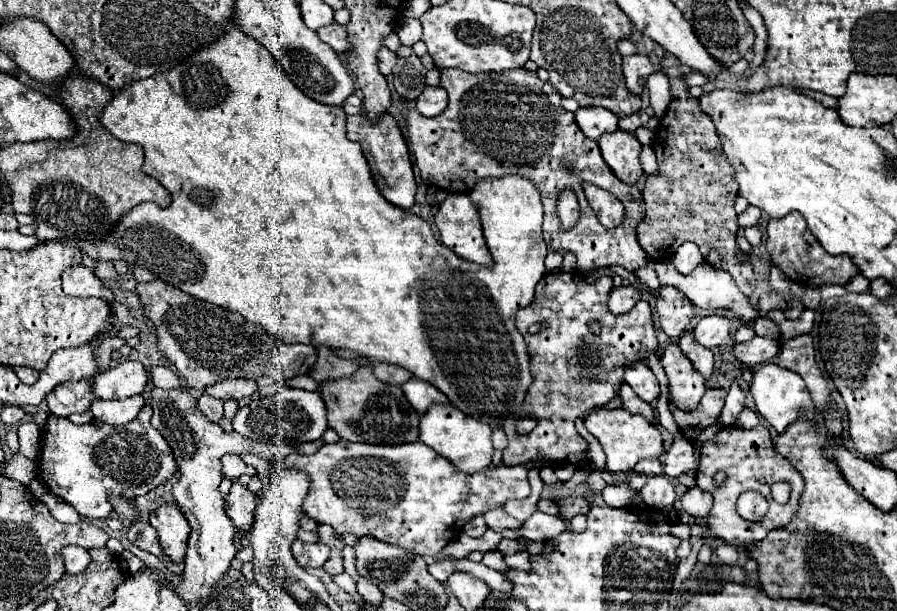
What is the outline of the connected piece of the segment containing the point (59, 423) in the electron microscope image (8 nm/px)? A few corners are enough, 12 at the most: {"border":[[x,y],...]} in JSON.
{"border":[[51,414],[39,478],[83,518],[177,472],[149,420]]}

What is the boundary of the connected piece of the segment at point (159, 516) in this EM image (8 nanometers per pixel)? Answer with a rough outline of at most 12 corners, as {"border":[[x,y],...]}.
{"border":[[163,504],[149,524],[163,556],[185,560],[189,524],[177,504]]}

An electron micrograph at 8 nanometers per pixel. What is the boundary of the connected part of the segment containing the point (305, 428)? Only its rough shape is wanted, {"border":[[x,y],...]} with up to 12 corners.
{"border":[[277,388],[241,406],[233,430],[265,444],[321,440],[319,390]]}

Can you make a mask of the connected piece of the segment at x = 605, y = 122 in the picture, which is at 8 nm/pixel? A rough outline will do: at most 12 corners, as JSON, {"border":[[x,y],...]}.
{"border":[[579,108],[575,122],[591,140],[615,132],[619,118],[605,108]]}

